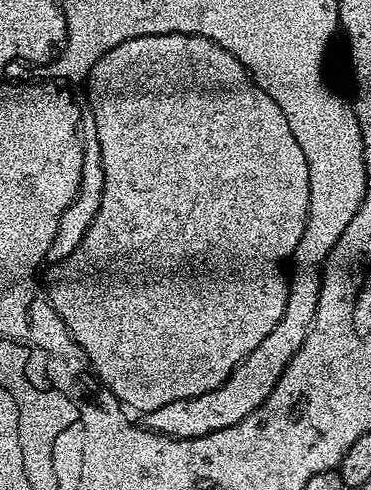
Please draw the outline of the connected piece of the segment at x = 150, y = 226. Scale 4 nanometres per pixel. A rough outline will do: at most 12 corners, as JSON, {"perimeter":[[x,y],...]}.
{"perimeter":[[173,32],[84,84],[103,198],[44,291],[139,414],[280,322],[308,162]]}

